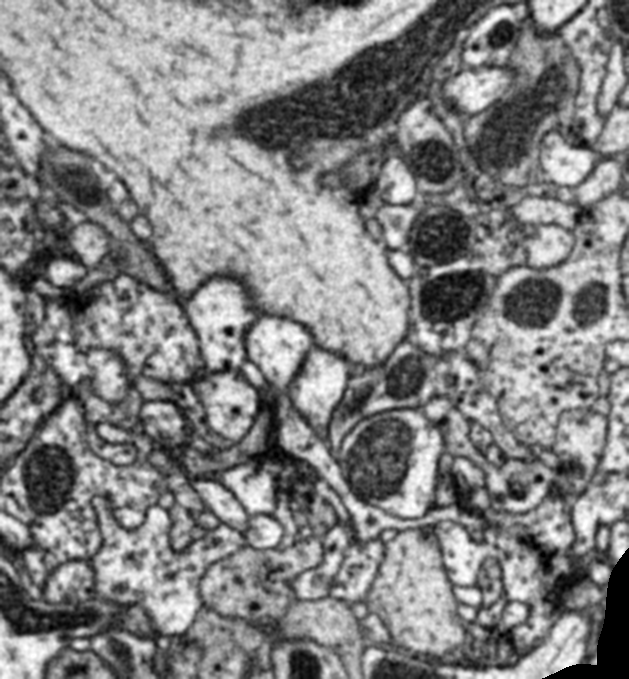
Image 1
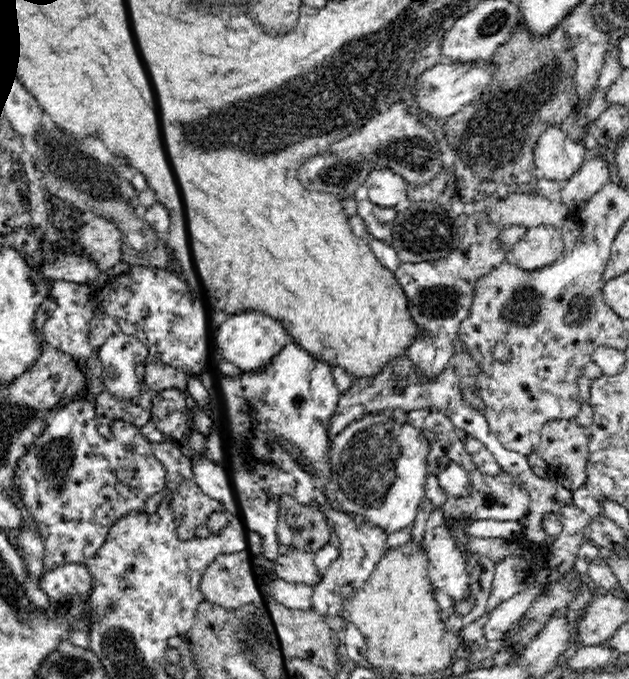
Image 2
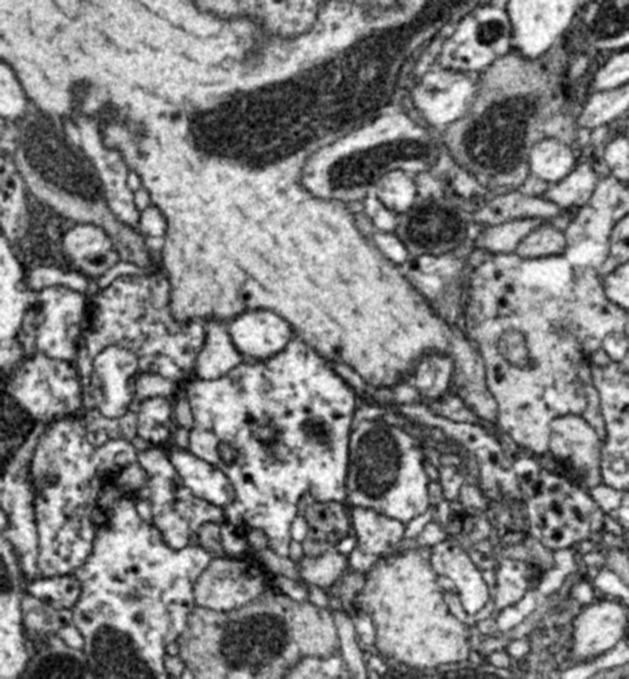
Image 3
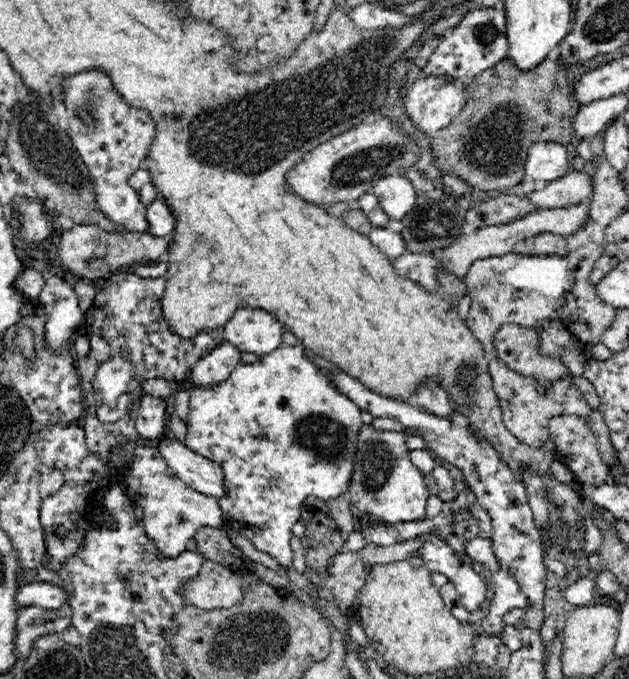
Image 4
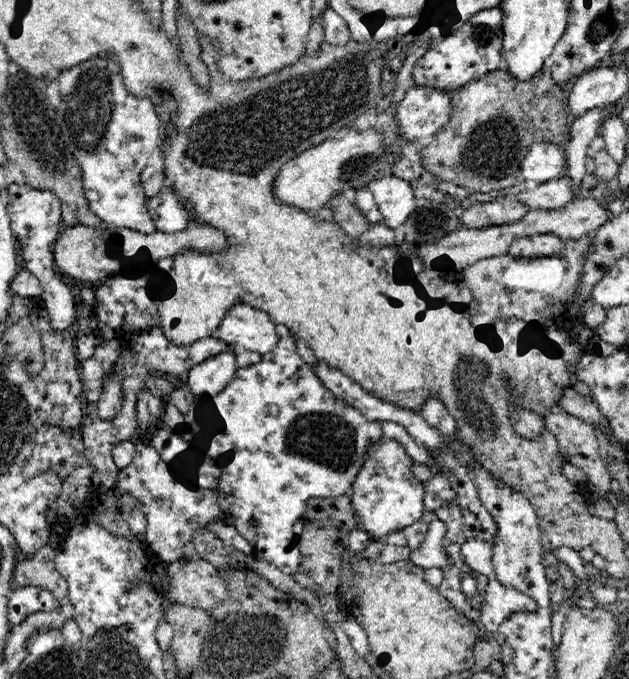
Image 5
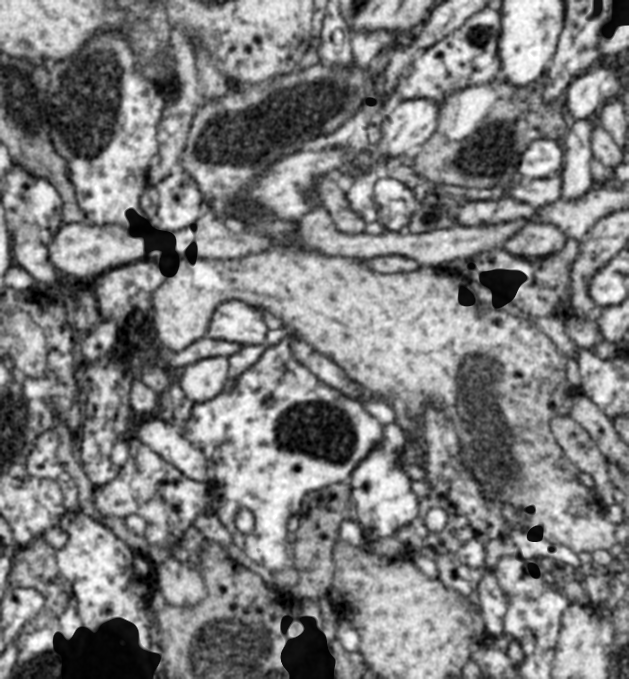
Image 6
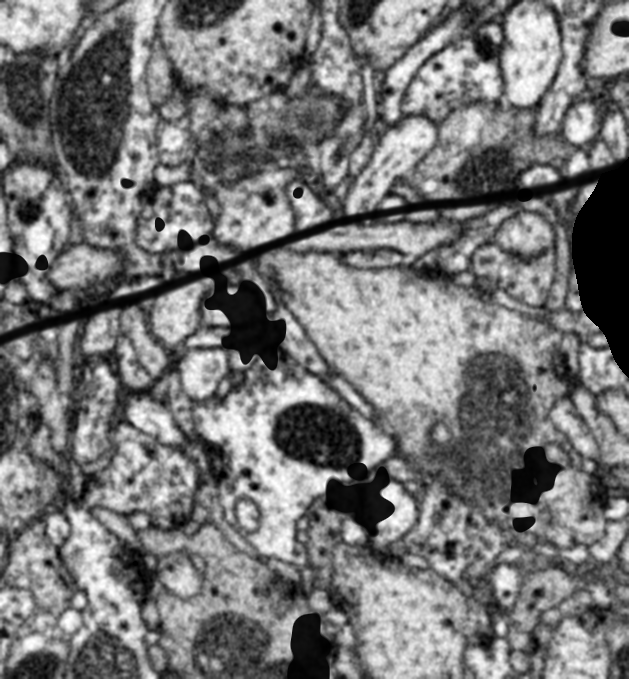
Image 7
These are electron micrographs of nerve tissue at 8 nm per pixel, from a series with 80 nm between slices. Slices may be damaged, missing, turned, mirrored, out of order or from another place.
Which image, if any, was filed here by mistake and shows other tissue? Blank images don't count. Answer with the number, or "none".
none

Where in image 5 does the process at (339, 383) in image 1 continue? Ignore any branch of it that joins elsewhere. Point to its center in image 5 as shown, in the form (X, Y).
(279, 437)

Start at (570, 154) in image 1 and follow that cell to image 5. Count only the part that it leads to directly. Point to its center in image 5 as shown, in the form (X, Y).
(543, 163)

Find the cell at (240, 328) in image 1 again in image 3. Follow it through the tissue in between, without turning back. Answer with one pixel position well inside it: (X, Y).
(219, 356)

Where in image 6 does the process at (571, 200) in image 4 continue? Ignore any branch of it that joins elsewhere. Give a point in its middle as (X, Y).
(544, 191)

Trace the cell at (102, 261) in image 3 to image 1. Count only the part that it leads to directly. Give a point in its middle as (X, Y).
(90, 241)

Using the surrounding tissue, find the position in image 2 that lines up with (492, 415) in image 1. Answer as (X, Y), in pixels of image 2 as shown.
(481, 420)

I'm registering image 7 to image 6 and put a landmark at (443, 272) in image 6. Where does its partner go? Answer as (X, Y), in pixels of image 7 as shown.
(437, 266)

